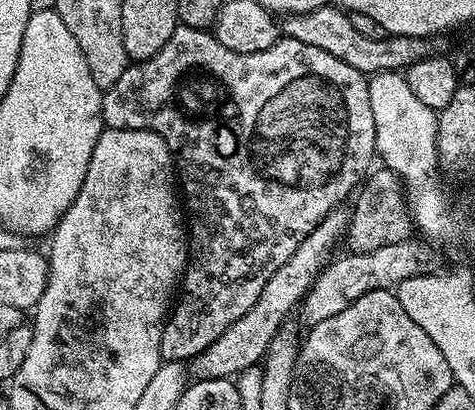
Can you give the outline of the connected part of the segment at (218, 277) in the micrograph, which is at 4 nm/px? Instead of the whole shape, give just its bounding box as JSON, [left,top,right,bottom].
[101,24,377,362]

